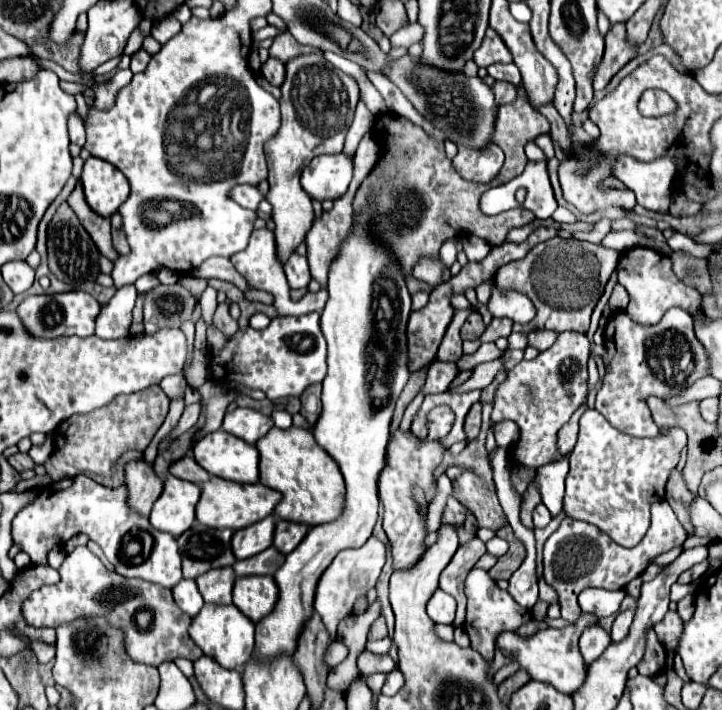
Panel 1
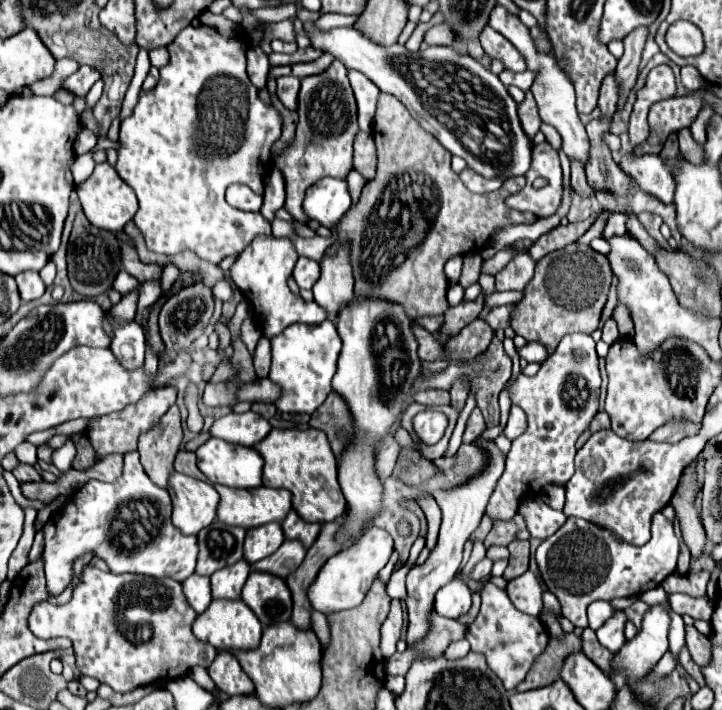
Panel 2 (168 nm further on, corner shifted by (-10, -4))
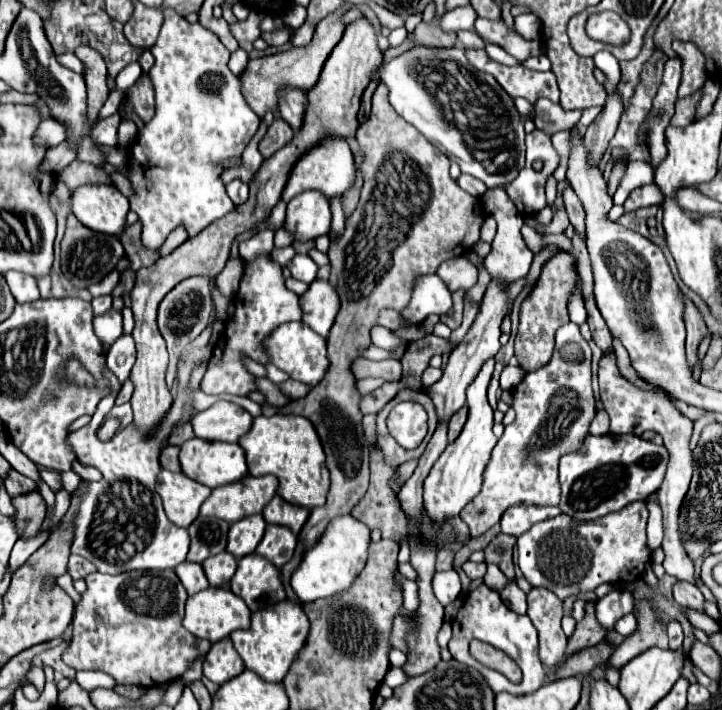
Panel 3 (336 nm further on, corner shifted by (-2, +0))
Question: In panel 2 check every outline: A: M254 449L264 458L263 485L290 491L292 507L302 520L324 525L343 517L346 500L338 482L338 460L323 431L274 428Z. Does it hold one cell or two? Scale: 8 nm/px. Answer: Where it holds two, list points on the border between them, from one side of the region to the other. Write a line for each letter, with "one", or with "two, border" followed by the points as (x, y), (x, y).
A: one

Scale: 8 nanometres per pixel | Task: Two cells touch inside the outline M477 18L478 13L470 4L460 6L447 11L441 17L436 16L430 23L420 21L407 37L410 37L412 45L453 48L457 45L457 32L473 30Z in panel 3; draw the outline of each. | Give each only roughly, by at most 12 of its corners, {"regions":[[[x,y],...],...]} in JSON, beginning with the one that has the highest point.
{"regions":[[[470,4],[440,17],[445,32],[473,30],[479,18]],[[440,17],[420,21],[409,33],[411,44],[453,48],[457,33],[445,32]]]}

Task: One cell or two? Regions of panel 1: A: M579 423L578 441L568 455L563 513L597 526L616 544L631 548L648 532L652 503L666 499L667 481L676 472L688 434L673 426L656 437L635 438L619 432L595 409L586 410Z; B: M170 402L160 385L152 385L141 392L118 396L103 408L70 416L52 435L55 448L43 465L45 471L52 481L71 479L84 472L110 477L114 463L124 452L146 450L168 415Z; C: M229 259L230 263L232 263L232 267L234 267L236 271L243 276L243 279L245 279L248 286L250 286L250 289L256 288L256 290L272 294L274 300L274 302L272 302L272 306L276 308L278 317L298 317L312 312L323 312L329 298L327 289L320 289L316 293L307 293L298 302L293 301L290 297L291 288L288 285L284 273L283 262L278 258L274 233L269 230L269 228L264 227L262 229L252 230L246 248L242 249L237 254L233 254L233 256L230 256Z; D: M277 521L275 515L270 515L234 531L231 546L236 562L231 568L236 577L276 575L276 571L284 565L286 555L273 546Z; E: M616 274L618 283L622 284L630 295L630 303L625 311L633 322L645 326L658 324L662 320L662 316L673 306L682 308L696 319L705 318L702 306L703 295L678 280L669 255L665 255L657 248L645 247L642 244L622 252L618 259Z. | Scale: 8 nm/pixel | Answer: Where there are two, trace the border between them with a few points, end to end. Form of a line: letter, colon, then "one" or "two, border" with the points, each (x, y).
A: one
B: one
C: one
D: two, border (272, 546), (270, 545), (250, 557), (236, 559)
E: one

